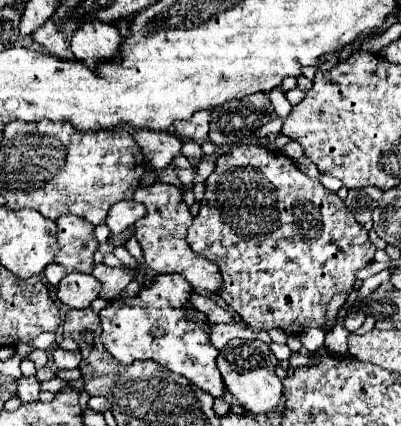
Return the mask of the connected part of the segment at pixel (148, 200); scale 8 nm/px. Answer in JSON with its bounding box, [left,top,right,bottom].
[133,183,223,295]

